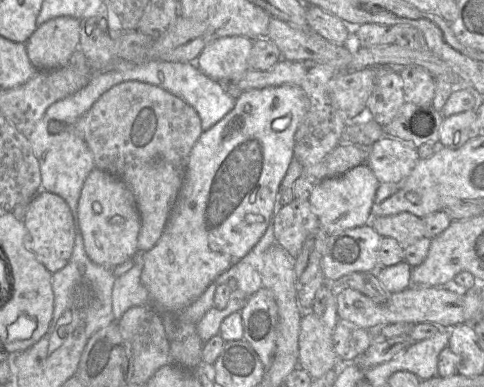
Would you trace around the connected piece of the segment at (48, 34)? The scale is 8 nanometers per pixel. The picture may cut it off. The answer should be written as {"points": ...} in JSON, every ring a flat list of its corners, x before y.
{"points":[[61,16,39,26,25,43,27,55,37,71,55,70,68,65,72,53,78,48,81,20]]}

